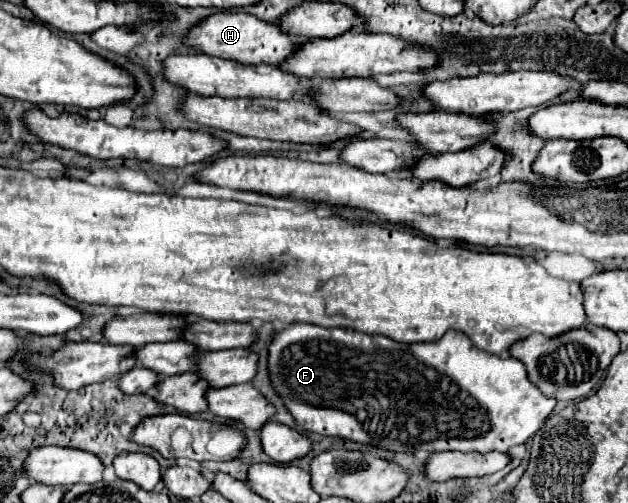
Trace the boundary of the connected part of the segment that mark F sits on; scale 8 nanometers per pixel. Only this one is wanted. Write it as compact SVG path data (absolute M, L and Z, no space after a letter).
M295 323L289 329L281 331L275 335L271 347L269 347L269 373L271 373L271 383L279 391L279 395L285 401L285 407L289 413L295 417L297 423L301 423L307 431L315 431L321 435L333 435L333 437L343 437L359 443L373 443L383 449L391 451L427 451L427 453L437 453L437 451L479 451L487 453L491 449L495 451L507 451L515 445L527 443L545 423L557 401L553 397L543 397L535 385L527 379L525 365L521 365L515 357L501 359L497 355L485 353L475 349L471 341L463 333L445 333L437 343L397 343L393 339L387 339L383 335L367 335L367 333L357 333L349 329L323 329L317 325L305 325L305 323Z

